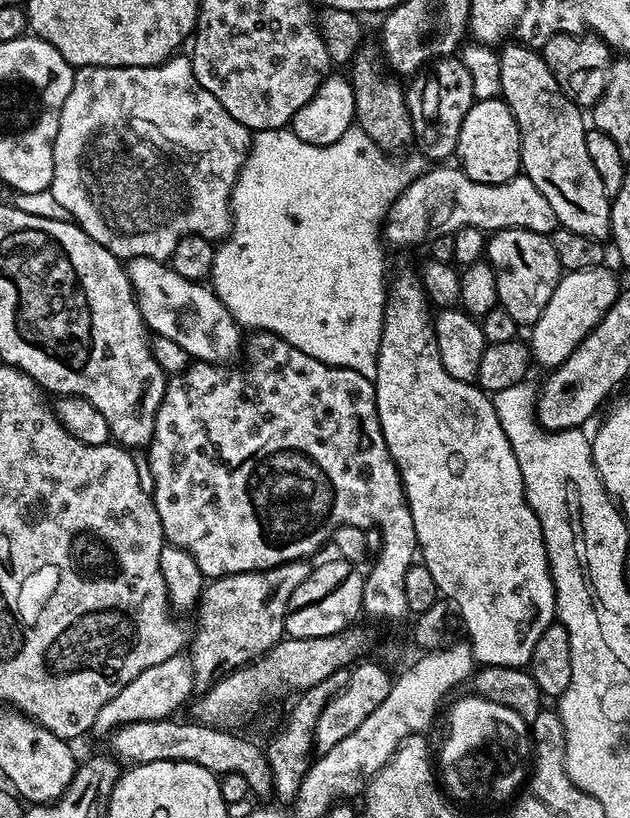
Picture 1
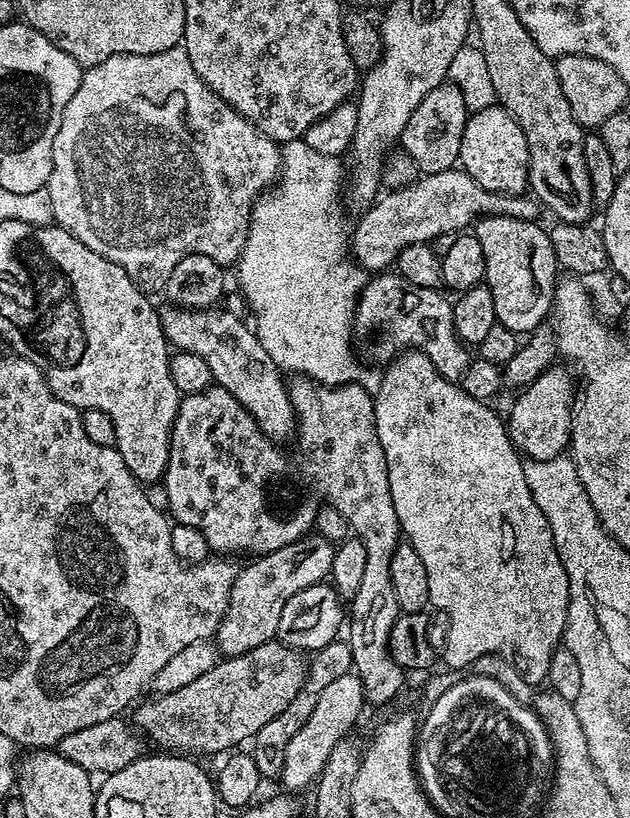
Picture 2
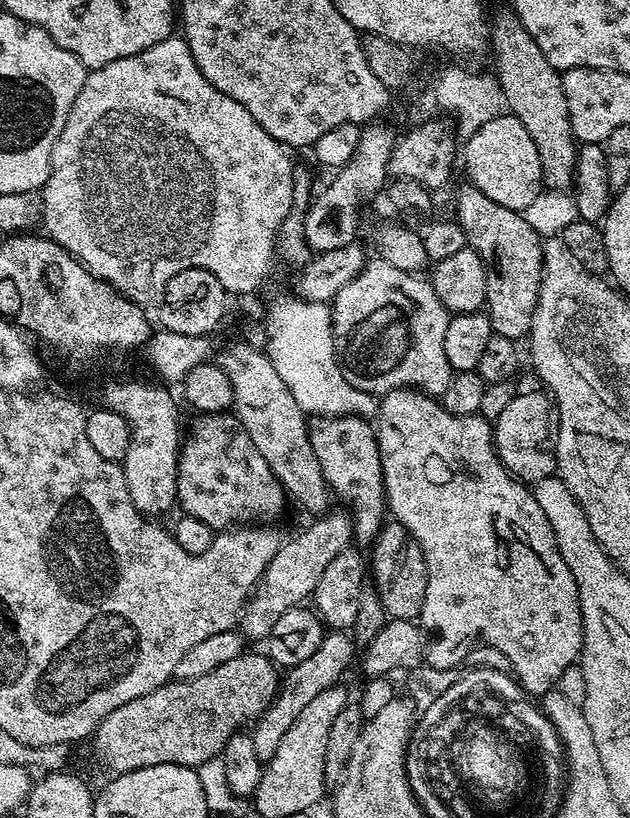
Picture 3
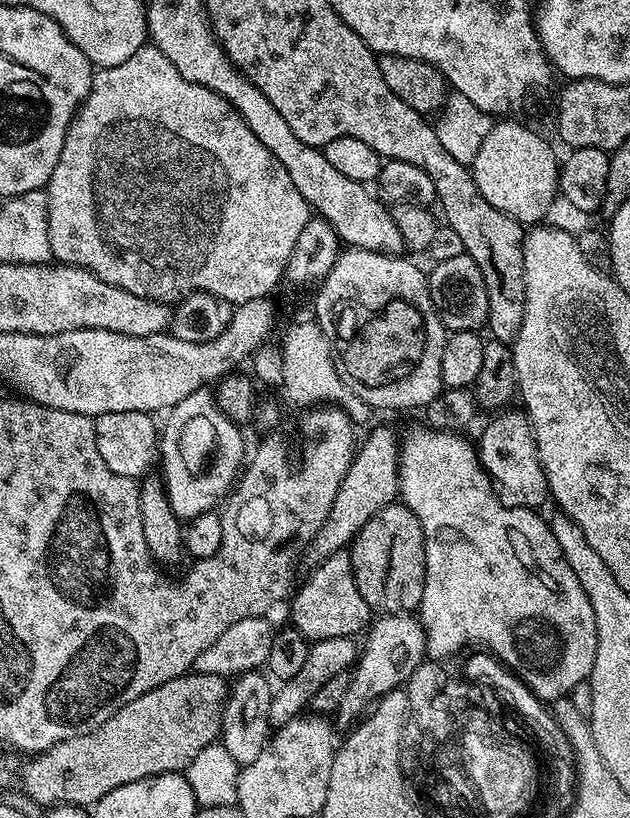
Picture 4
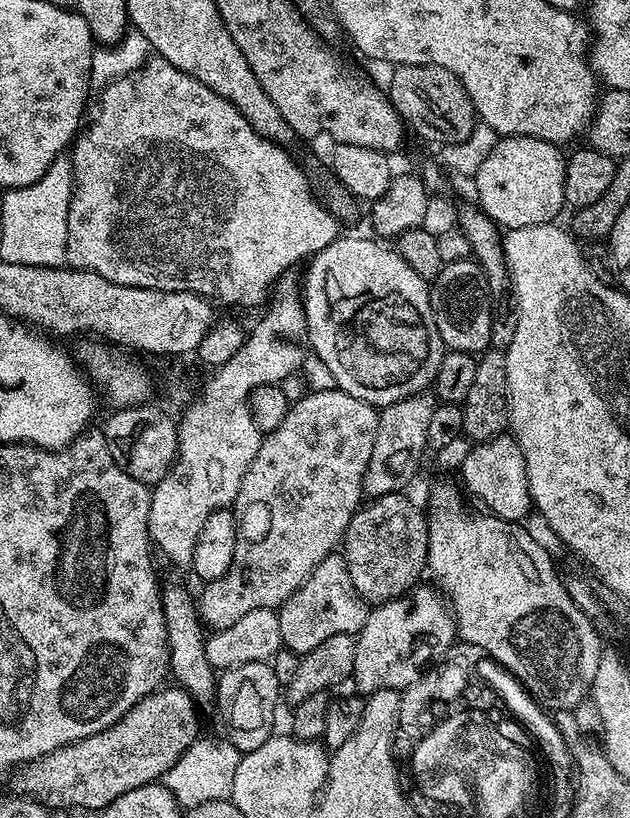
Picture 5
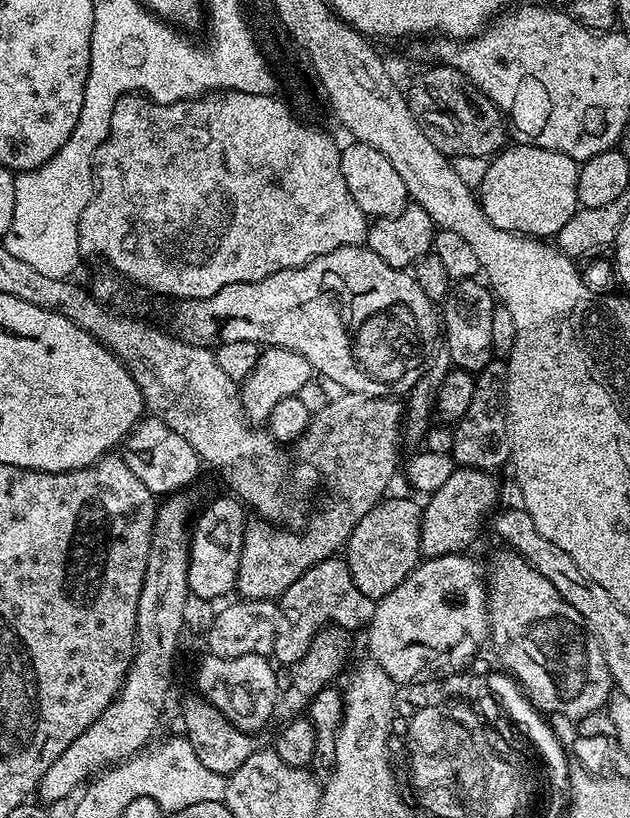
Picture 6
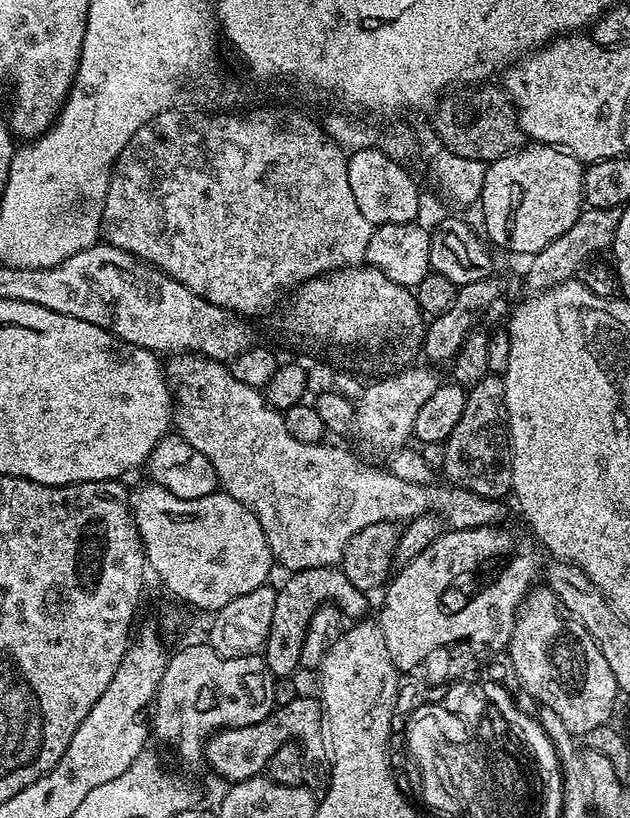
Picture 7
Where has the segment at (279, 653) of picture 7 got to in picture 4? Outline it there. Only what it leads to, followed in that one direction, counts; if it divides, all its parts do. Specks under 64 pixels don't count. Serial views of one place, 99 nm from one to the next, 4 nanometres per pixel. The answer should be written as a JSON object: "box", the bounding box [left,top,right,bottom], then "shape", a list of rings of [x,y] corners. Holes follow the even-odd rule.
{"box":[291,550,374,642],"shape":[[[341,550],[330,554],[315,566],[317,568],[309,574],[308,581],[301,588],[299,585],[291,597],[291,627],[299,631],[308,642],[343,636],[359,637],[359,632],[361,631],[361,635],[369,627],[374,612],[368,607],[366,598],[362,598],[362,593],[358,590],[358,582],[354,582],[351,555]]]}

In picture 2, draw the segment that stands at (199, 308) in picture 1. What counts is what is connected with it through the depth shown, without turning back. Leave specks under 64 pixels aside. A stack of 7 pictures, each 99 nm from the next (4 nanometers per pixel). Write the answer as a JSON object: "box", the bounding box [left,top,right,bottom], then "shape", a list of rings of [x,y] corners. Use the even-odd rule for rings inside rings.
{"box":[160,306,295,440],"shape":[[[172,306],[176,308],[163,309],[160,312],[160,322],[164,326],[164,334],[169,345],[175,346],[182,352],[193,352],[205,360],[207,366],[213,372],[213,381],[221,388],[226,389],[234,399],[239,402],[252,419],[256,421],[261,432],[269,439],[279,440],[295,429],[295,412],[289,398],[287,383],[282,380],[283,373],[269,356],[255,333],[232,312],[224,310],[189,310],[184,306]]]}

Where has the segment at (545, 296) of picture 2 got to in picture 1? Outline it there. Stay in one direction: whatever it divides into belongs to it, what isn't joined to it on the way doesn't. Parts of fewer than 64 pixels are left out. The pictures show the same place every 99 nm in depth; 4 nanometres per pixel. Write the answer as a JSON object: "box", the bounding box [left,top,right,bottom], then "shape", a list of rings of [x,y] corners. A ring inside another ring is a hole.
{"box":[486,228,562,326],"shape":[[[501,228],[493,231],[487,241],[486,259],[498,282],[499,307],[504,308],[518,326],[536,324],[562,277],[551,239],[545,233],[525,228]]]}

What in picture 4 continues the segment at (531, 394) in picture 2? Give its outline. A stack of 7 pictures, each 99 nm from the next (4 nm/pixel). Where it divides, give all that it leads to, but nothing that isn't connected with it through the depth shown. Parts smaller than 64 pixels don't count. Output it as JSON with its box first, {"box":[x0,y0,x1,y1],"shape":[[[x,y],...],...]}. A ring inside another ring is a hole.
{"box":[478,410,550,510],"shape":[[[504,410],[491,417],[486,432],[478,441],[480,464],[488,471],[506,507],[540,510],[550,500],[548,479],[540,465],[532,423],[523,411],[512,411]]]}

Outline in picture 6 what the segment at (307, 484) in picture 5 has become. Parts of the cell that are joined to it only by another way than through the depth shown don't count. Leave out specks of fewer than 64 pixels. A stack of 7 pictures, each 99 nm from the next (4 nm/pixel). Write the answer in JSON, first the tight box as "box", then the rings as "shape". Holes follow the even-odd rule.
{"box":[235,392,402,600],"shape":[[[345,392],[342,396],[331,397],[328,404],[322,406],[322,410],[313,412],[310,426],[306,426],[302,438],[294,445],[297,456],[295,459],[309,464],[324,479],[324,484],[328,487],[328,497],[313,516],[311,513],[307,517],[308,529],[305,532],[285,530],[263,518],[253,519],[253,524],[251,521],[245,527],[235,591],[240,592],[239,595],[245,600],[276,600],[290,586],[294,586],[294,582],[298,582],[298,578],[302,578],[302,574],[306,574],[310,566],[337,555],[347,545],[359,520],[370,514],[374,505],[385,499],[387,492],[384,491],[396,472],[396,455],[400,452],[400,440],[402,441],[402,404],[399,399],[390,396]]]}

